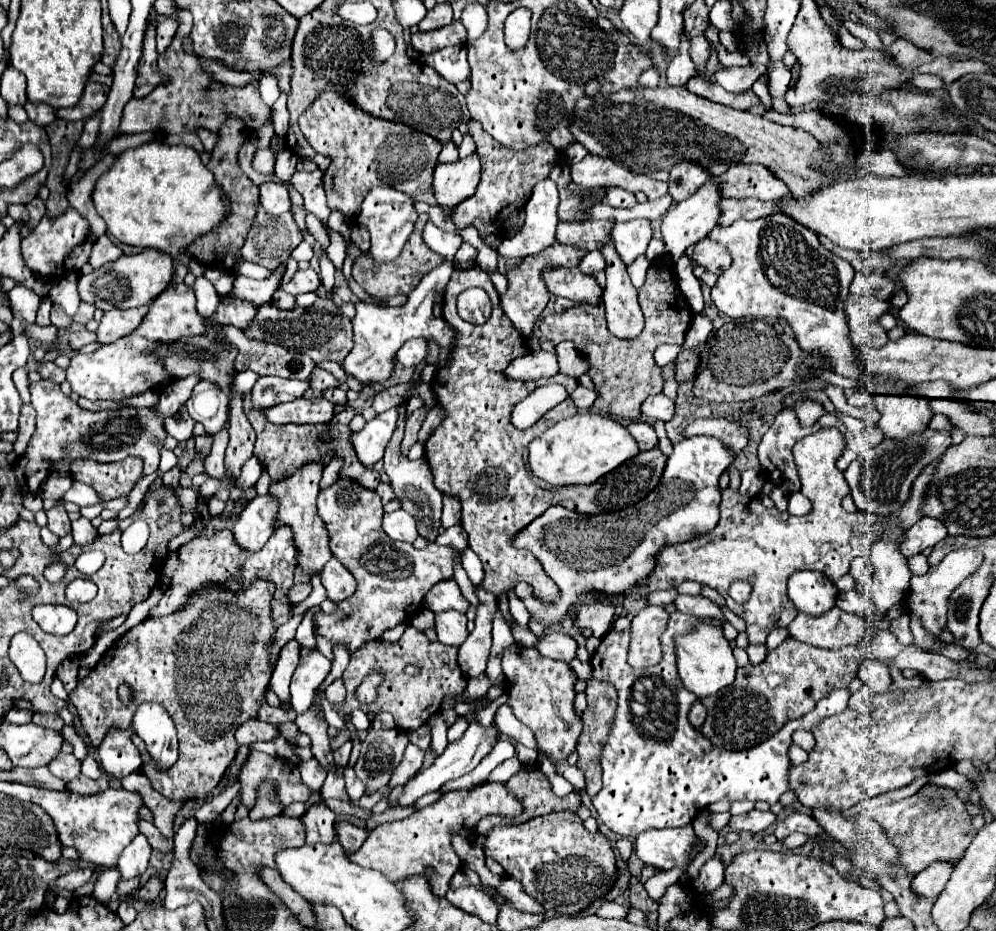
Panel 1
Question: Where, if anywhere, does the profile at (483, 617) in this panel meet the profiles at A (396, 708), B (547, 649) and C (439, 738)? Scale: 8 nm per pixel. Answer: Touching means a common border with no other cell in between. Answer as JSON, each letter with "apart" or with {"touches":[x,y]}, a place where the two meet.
{"A":{"touches":[459,665]},"B":"apart","C":"apart"}

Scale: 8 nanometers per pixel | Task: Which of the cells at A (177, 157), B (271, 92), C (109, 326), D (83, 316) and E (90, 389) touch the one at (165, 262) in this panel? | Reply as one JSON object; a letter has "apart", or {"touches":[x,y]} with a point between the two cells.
{"A":{"touches":[158,250]},"B":"apart","C":{"touches":[125,308]},"D":{"touches":[90,303]},"E":{"touches":[157,295]}}

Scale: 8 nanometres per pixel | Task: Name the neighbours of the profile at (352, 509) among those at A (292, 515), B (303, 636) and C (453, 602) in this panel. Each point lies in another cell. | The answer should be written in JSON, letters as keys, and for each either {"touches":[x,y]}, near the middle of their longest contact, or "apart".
{"A":{"touches":[324,524]},"B":{"touches":[311,620]},"C":{"touches":[433,586]}}

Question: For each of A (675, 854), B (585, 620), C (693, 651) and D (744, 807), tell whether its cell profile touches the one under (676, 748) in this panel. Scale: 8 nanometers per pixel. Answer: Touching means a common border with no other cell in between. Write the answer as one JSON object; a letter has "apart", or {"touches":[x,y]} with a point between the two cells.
{"A":{"touches":[660,828]},"B":{"touches":[609,631]},"C":{"touches":[685,686]},"D":{"touches":[743,799]}}

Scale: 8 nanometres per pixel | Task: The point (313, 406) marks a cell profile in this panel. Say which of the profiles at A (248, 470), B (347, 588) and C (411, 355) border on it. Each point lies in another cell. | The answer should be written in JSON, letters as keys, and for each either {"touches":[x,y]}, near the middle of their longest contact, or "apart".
{"A":"apart","B":"apart","C":"apart"}

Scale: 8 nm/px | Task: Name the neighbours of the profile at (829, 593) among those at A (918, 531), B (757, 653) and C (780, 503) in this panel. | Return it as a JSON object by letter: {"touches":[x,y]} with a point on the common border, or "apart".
{"A":"apart","B":"apart","C":"apart"}

